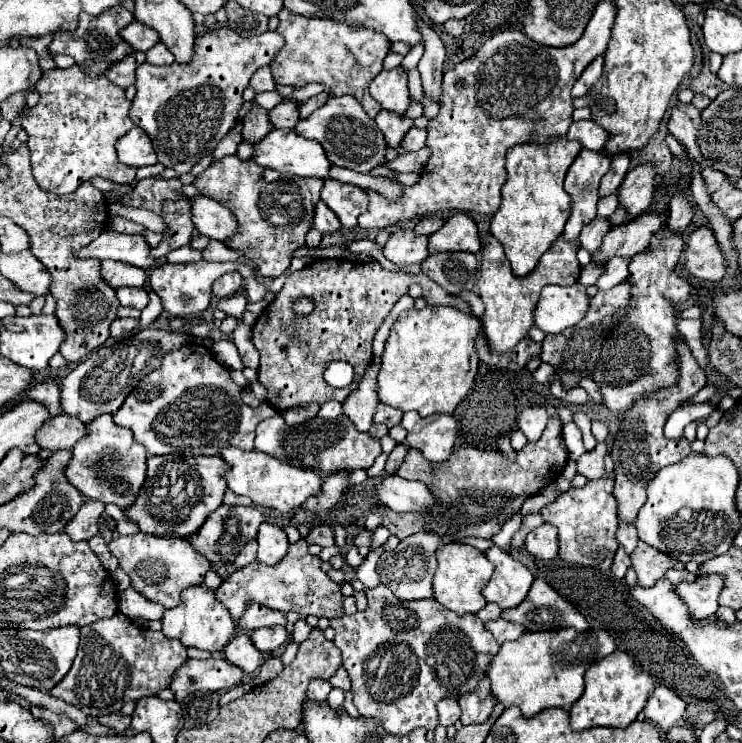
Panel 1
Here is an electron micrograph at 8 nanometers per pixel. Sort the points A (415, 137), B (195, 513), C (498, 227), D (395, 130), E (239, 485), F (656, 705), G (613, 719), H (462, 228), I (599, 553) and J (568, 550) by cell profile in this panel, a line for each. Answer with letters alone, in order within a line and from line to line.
A
B
C
D
E
F
G
H
I J

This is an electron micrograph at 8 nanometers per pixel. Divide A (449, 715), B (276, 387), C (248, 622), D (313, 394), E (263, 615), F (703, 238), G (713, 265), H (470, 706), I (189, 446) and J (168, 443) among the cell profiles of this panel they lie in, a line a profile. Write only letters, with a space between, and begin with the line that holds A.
A
B D
C E
F G
H
I J

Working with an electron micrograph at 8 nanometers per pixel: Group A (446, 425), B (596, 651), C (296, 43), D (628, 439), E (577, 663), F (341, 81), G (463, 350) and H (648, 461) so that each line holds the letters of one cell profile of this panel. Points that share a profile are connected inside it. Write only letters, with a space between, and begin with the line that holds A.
A
B E
C F
D H
G

